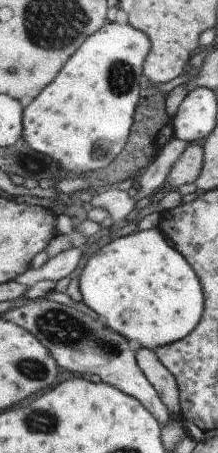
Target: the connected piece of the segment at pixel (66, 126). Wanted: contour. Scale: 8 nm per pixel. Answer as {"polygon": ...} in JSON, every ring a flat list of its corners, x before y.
{"polygon":[[108,22,69,59,56,81,26,105,24,140,36,151,57,159,69,172,85,174,110,167,131,141,143,85,148,79,145,63,152,50,153,39,145,31,130,23]]}

